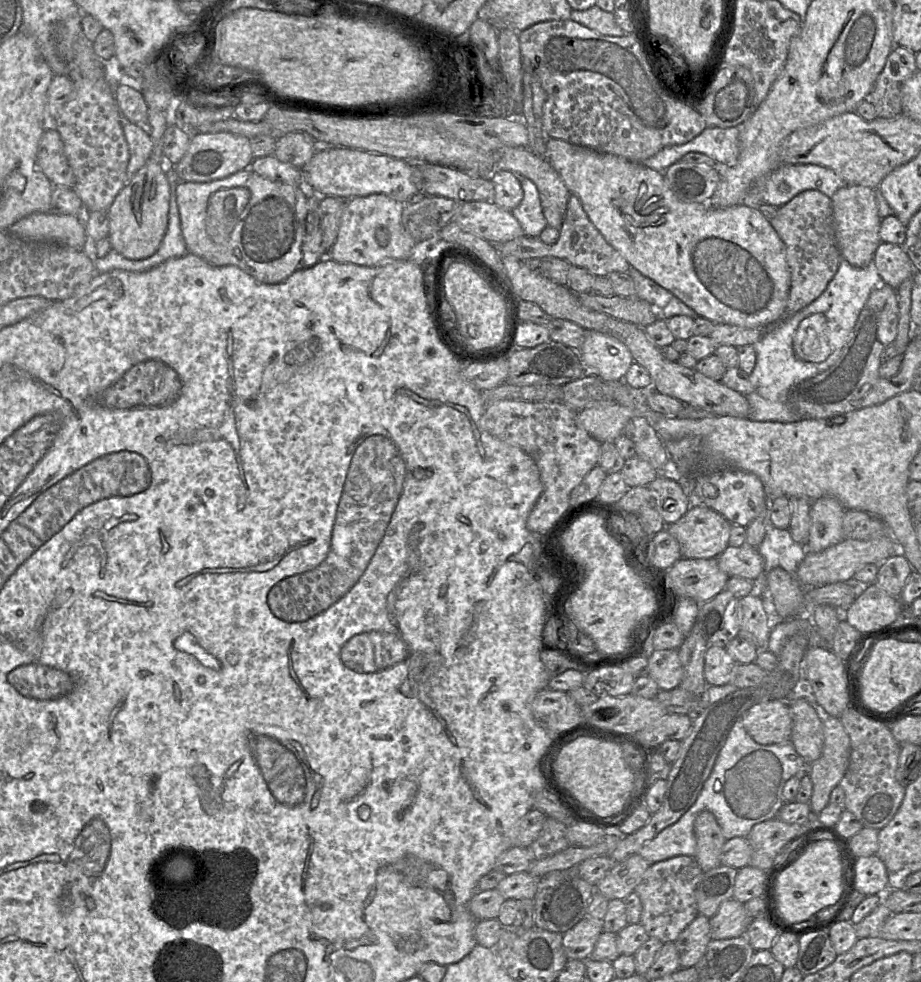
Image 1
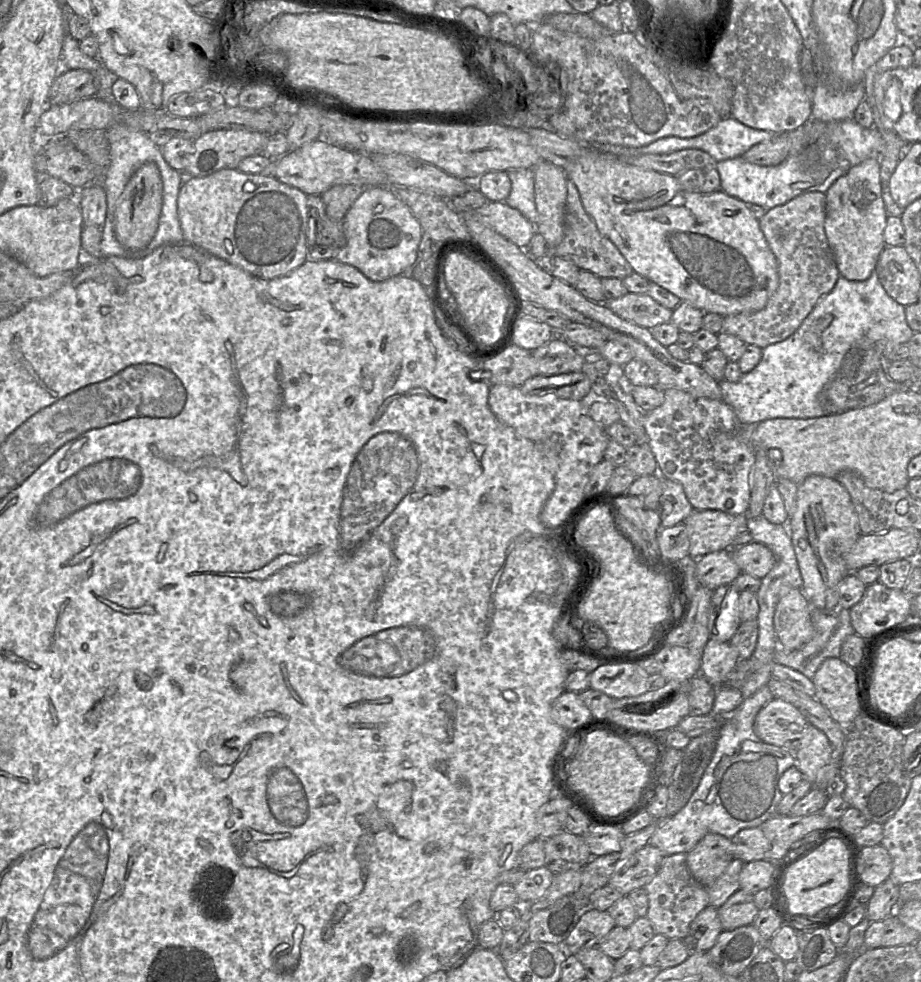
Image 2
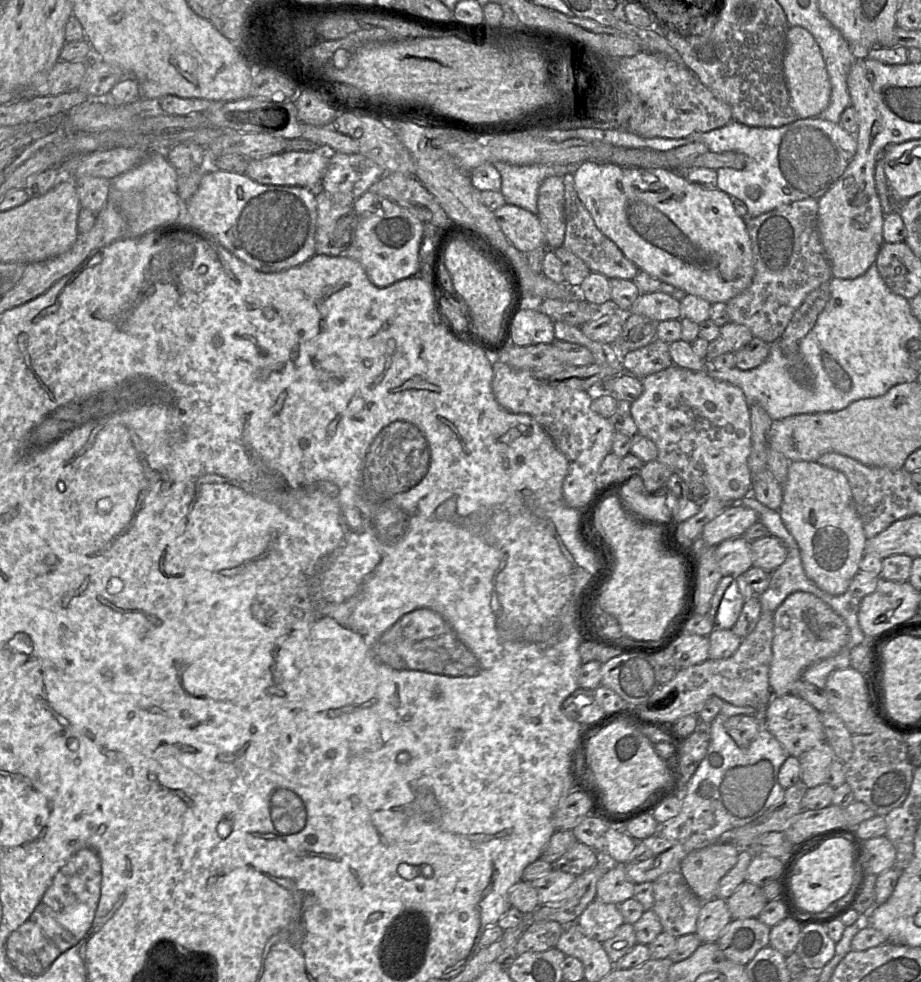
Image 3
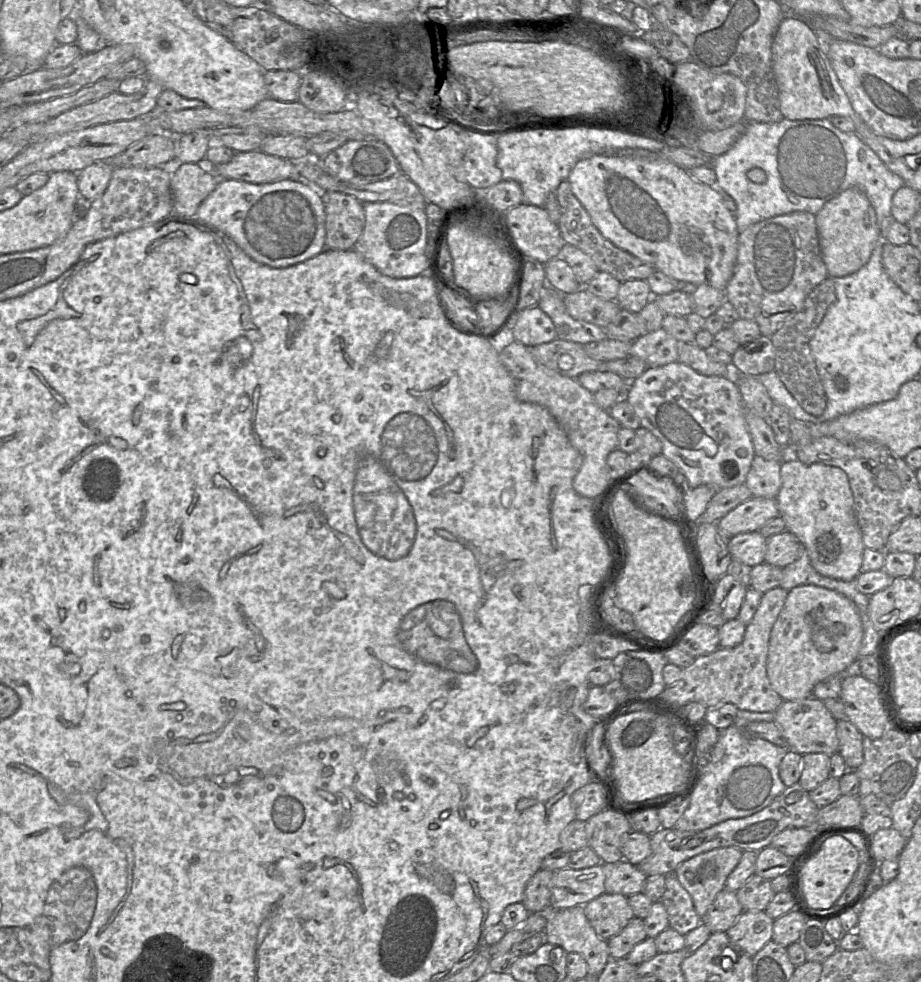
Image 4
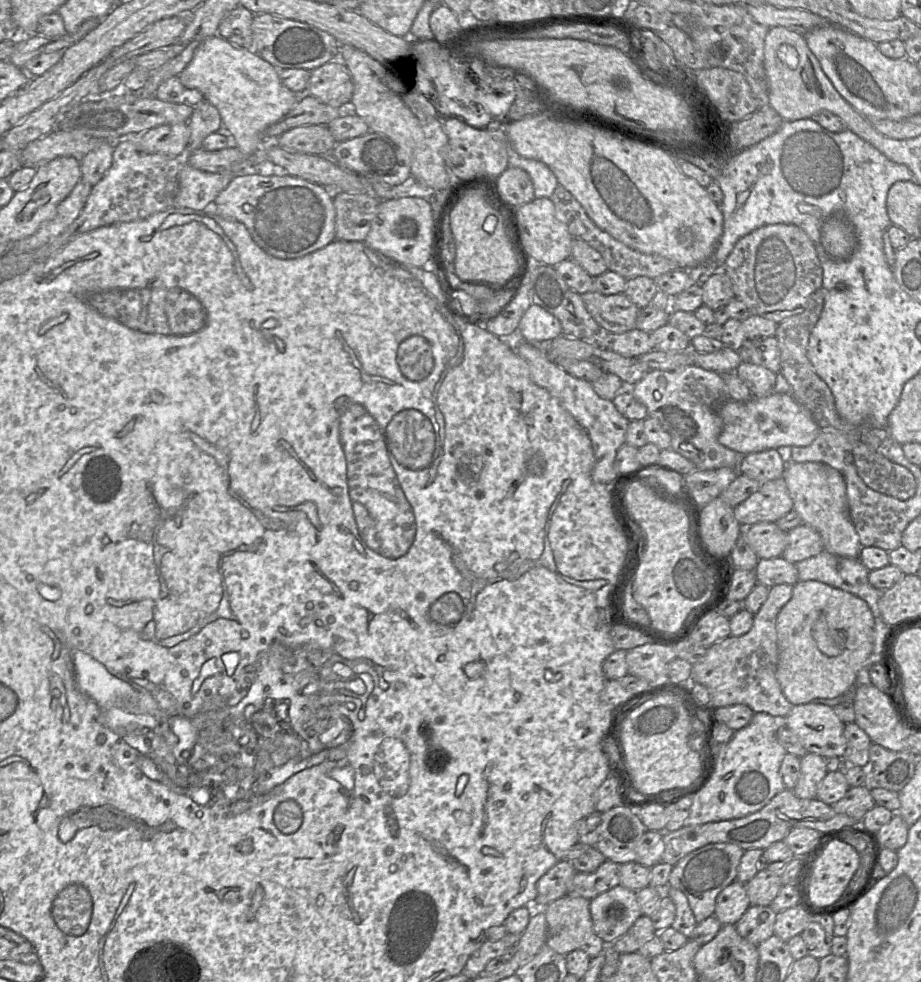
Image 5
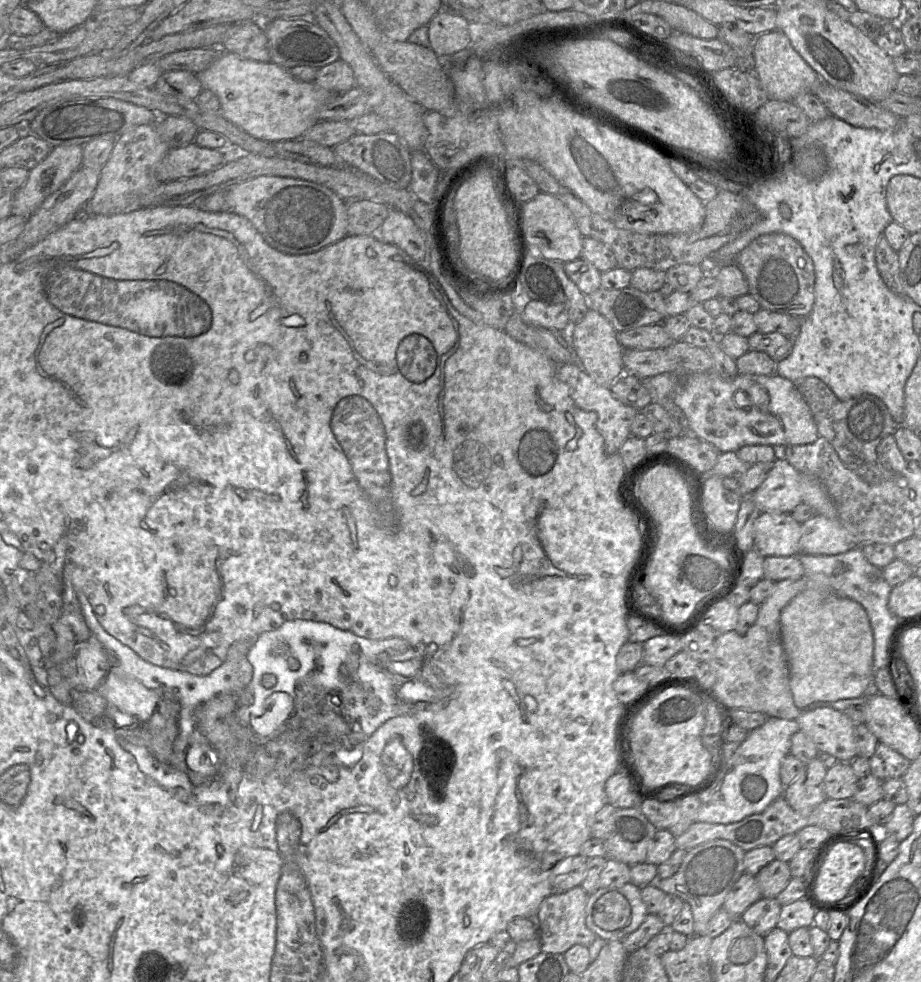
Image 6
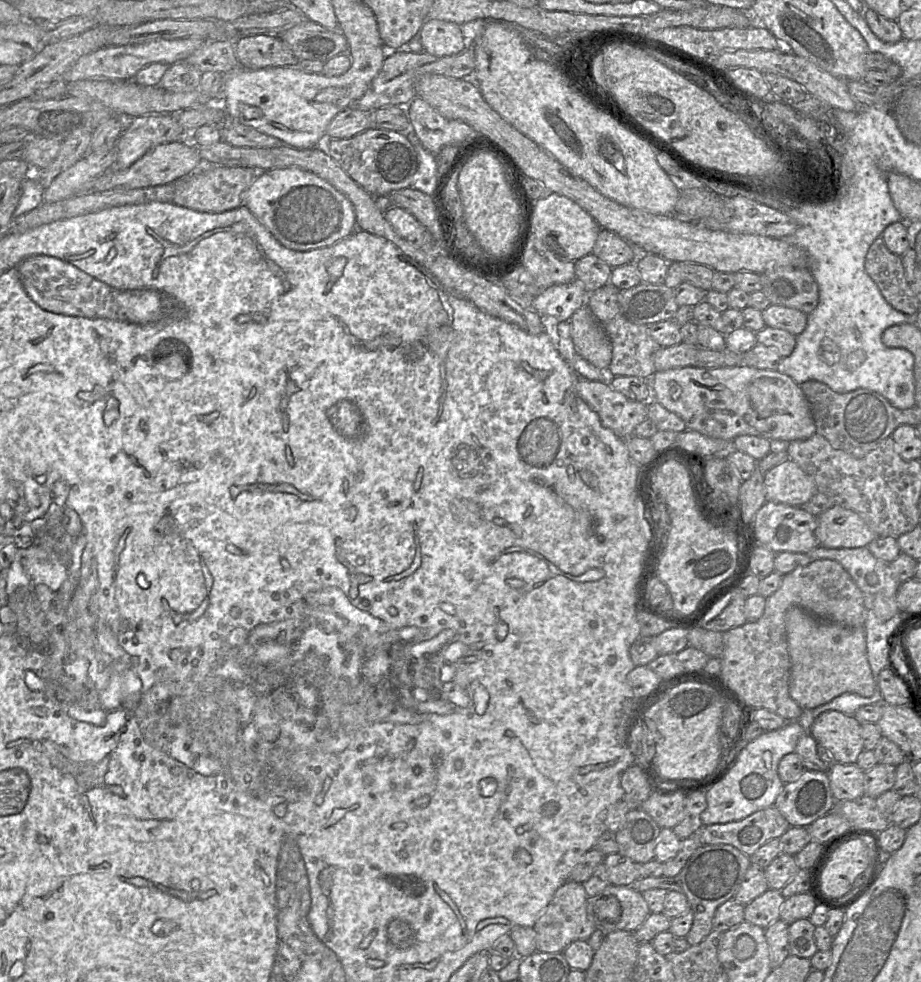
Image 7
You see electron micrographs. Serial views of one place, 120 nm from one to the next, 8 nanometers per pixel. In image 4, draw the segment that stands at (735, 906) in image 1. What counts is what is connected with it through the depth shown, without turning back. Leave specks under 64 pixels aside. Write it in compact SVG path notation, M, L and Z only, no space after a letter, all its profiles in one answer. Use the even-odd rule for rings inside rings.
M755 874L736 892L743 911L765 911L775 894L771 880Z

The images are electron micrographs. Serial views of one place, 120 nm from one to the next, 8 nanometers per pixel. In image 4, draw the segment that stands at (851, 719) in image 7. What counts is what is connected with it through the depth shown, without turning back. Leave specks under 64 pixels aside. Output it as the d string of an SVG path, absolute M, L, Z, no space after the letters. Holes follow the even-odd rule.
M813 696L796 701L783 701L775 711L774 722L786 738L788 750L794 750L801 755L824 753L829 756L839 751L837 720L825 707L823 701Z

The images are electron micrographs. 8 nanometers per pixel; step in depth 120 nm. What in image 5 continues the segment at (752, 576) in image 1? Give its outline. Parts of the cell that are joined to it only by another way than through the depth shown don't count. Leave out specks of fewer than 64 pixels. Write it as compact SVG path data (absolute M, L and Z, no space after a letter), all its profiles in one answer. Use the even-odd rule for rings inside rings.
M802 523L787 532L787 545L782 557L791 563L797 563L823 550L820 534L813 527Z

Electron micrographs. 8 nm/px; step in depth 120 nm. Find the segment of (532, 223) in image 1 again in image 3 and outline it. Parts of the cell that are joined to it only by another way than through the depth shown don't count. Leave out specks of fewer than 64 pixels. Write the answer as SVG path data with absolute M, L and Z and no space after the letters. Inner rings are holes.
M495 162L493 165L501 175L500 192L502 193L506 204L518 206L536 215L538 213L538 190L541 183L550 176L564 177L564 175L567 173L574 173L577 166L560 164L512 165L504 162Z

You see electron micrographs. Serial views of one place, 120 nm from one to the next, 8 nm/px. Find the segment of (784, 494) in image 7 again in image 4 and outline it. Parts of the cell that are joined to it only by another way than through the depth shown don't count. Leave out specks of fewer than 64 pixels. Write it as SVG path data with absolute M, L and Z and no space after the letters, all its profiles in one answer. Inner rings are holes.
M752 496L722 517L717 526L723 536L731 538L737 534L759 531L778 515L776 498Z

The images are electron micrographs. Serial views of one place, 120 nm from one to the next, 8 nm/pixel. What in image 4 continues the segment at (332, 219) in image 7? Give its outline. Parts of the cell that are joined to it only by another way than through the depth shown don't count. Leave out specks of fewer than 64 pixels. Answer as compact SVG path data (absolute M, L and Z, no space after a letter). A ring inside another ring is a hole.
M220 179L195 218L228 235L256 262L273 268L301 263L325 249L326 214L321 193L302 179L264 184Z

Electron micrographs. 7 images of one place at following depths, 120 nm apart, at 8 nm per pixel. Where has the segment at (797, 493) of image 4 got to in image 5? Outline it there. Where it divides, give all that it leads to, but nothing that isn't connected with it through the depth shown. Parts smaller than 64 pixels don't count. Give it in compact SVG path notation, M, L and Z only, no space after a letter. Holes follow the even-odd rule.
M820 462L784 463L783 478L793 501L793 509L800 515L802 523L813 527L821 536L824 550L834 555L846 558L859 558L861 543L850 517L843 475L835 468Z

